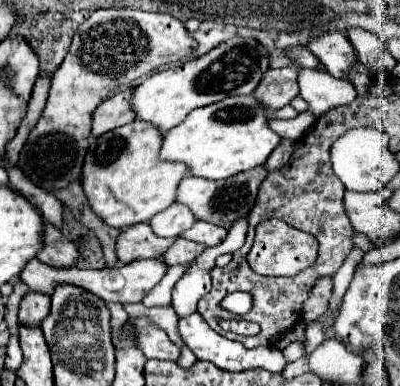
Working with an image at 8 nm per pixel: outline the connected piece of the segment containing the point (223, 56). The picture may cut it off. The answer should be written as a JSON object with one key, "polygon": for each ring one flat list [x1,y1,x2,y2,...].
{"polygon":[[235,36,215,46,205,56,183,62,179,68,155,72,153,76,145,78,131,94,131,110,139,120,153,124,159,132,167,132,171,130,171,126,183,122,183,118,199,106,219,102,227,98,227,94,229,96,253,94,255,86,261,82,267,70,269,70,267,50,253,38]]}

